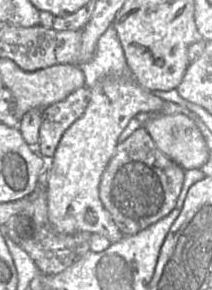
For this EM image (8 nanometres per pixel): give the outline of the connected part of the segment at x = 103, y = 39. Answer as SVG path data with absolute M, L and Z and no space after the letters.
M114 26L99 38L93 59L79 66L84 74L85 86L93 87L107 76L129 77L124 51Z

